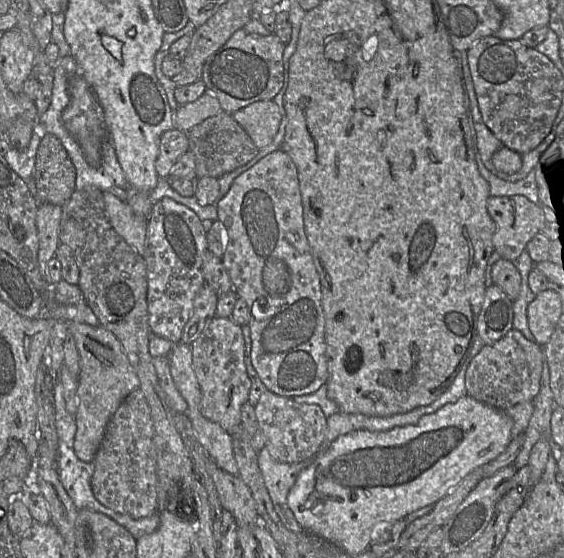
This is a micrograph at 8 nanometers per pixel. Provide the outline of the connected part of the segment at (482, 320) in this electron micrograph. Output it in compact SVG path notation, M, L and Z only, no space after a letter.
M497 285L487 287L476 330L483 342L493 344L513 329L513 302Z

